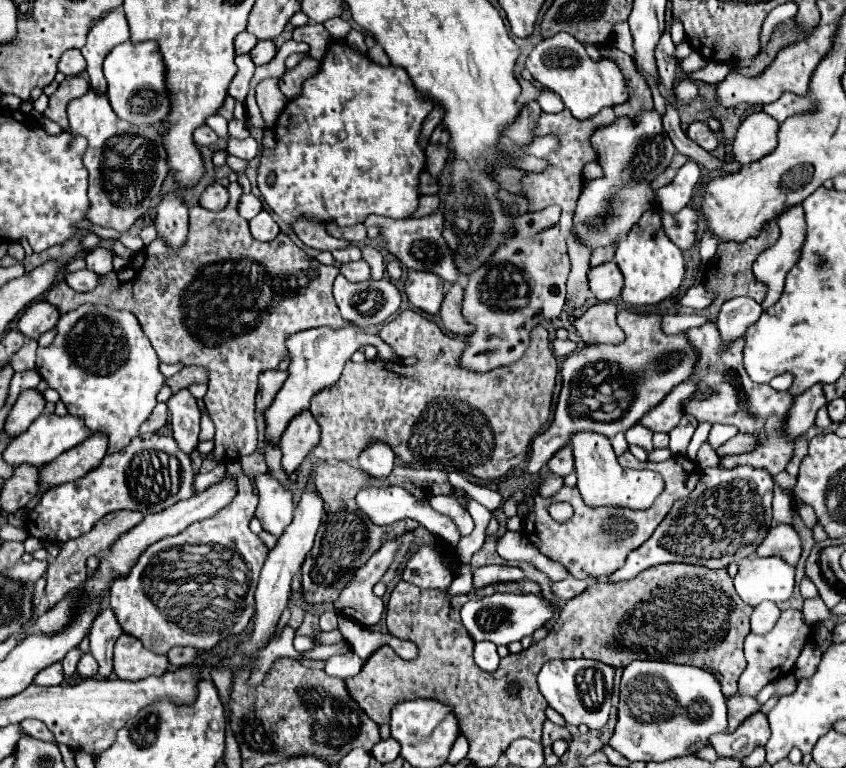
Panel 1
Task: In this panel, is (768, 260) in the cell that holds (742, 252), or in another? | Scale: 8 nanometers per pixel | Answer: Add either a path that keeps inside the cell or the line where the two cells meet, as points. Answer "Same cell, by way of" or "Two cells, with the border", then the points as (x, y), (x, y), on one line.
Two cells, with the border (767, 288), (764, 283), (759, 283), (755, 279), (752, 266), (755, 259), (763, 251), (773, 246), (775, 239), (780, 235)

